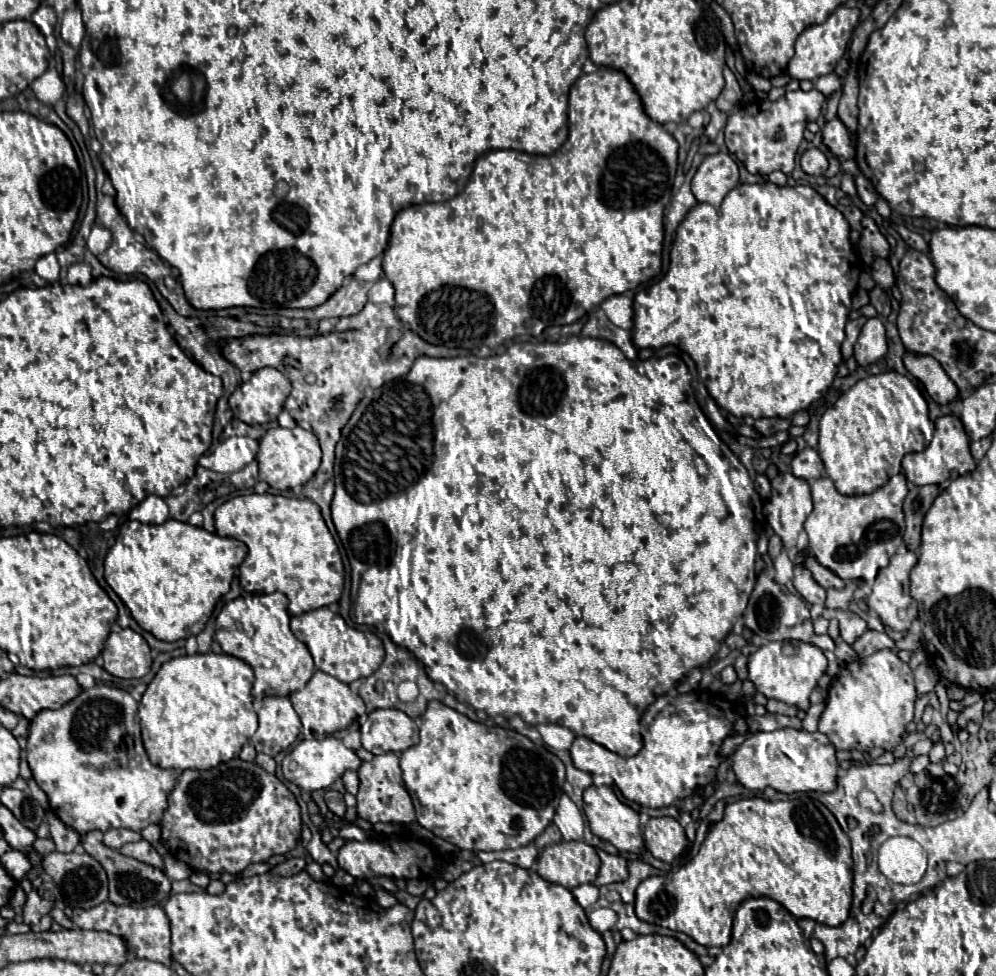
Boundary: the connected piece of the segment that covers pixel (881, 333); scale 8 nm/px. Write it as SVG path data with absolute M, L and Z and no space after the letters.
M868 318L868 322L862 326L860 336L854 344L854 358L858 364L866 366L876 360L880 360L886 354L886 330L880 318Z

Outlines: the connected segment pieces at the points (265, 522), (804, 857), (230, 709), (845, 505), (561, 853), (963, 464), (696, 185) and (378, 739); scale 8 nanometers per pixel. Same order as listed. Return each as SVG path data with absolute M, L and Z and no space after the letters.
M248 494L248 502L242 496L224 502L216 510L214 518L216 518L216 532L220 536L236 538L248 546L248 556L240 564L240 574L238 574L244 592L250 594L282 592L290 600L292 616L338 602L344 588L344 564L338 546L328 526L324 524L318 504L314 504L312 500L298 500L298 498L286 498L274 494Z
M744 798L728 804L724 818L714 824L706 836L700 852L674 872L666 886L662 876L650 876L640 882L636 890L636 916L650 924L662 924L672 928L672 916L676 930L688 934L694 942L712 948L724 948L730 942L732 918L736 908L746 898L772 898L780 902L792 916L810 918L826 926L840 926L846 922L852 904L852 850L850 838L844 834L832 812L818 800L764 800Z
M228 654L180 656L162 664L138 707L141 736L150 762L174 770L210 770L238 756L258 728L252 708L252 682L252 668Z
M904 474L892 476L882 488L878 488L872 494L864 496L842 496L836 492L830 478L818 478L812 482L812 500L814 510L808 514L808 528L804 522L804 530L808 532L808 548L816 556L816 560L834 570L840 578L862 578L866 582L872 582L880 568L888 566L888 560L896 554L896 550L902 544L902 534L906 530L904 526L904 514L902 514L902 502L908 494L906 478Z
M558 842L542 850L536 860L536 872L554 884L572 890L596 880L600 858L586 842Z
M946 414L936 418L934 422L934 438L932 442L926 446L926 450L922 452L912 452L906 454L902 460L902 470L906 474L906 478L910 482L914 482L916 486L924 486L924 484L942 484L946 480L952 480L954 476L960 476L962 472L968 474L976 468L974 458L970 456L970 440L964 432L964 426L960 422L958 416L954 414Z
M720 150L702 160L692 178L692 192L698 202L720 206L724 196L738 184L738 178L738 164L726 150Z
M374 710L360 728L362 746L372 754L404 752L418 742L418 726L402 710Z

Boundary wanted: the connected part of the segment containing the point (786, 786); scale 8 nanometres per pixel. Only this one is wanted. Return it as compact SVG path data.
M782 728L774 732L756 732L734 754L732 770L742 786L750 790L774 788L778 792L832 792L836 790L838 760L836 748L822 732L806 732L794 728Z

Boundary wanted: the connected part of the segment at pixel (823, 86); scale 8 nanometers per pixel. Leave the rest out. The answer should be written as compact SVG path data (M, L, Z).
M826 74L826 76L820 76L820 78L814 82L814 88L828 96L828 94L832 94L832 92L836 92L836 90L840 90L840 88L842 88L842 84L844 84L842 80L844 80L842 76Z

